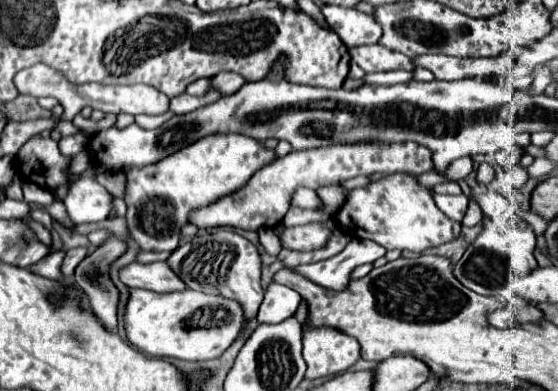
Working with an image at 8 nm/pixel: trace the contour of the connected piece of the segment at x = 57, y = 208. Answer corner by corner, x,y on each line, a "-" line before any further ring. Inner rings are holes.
54,201
51,205
40,206
38,204
30,204
30,209
43,209
47,211
52,218
57,219
60,223
67,227
74,227
75,224
72,223
66,213
65,206
62,201

